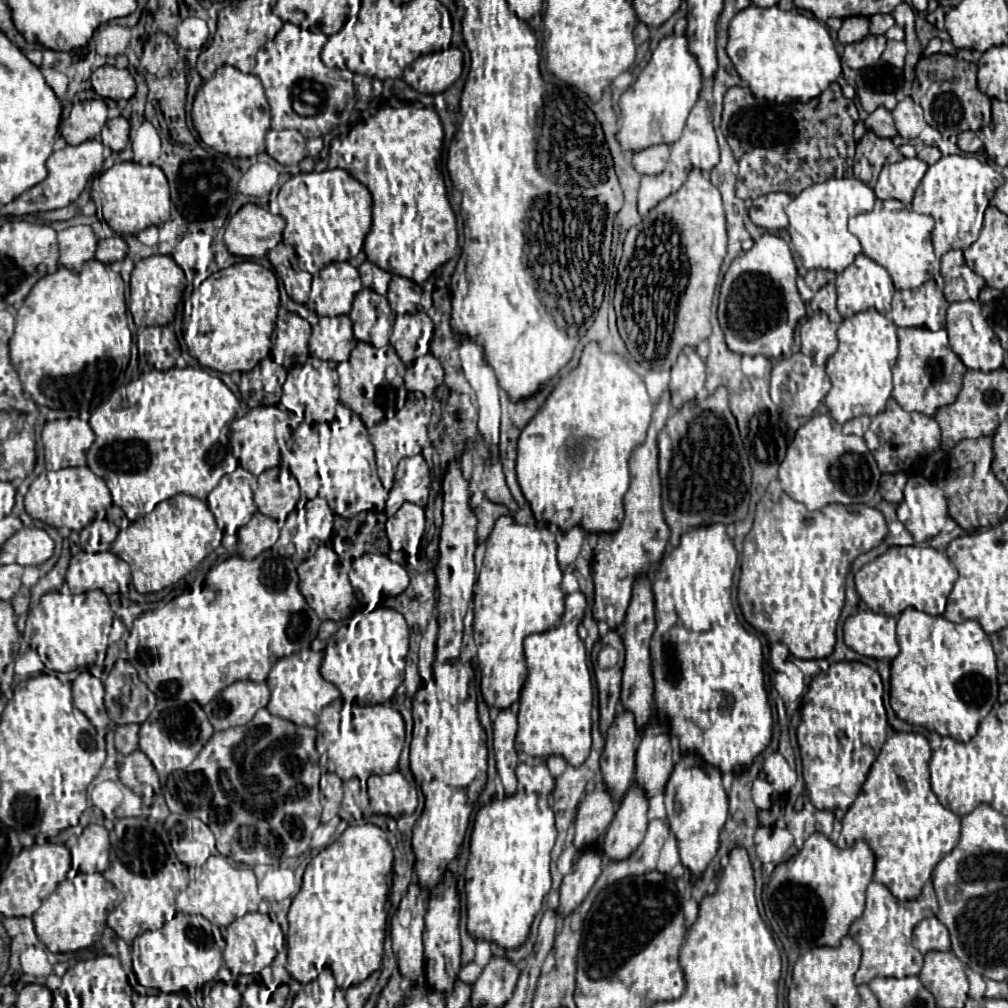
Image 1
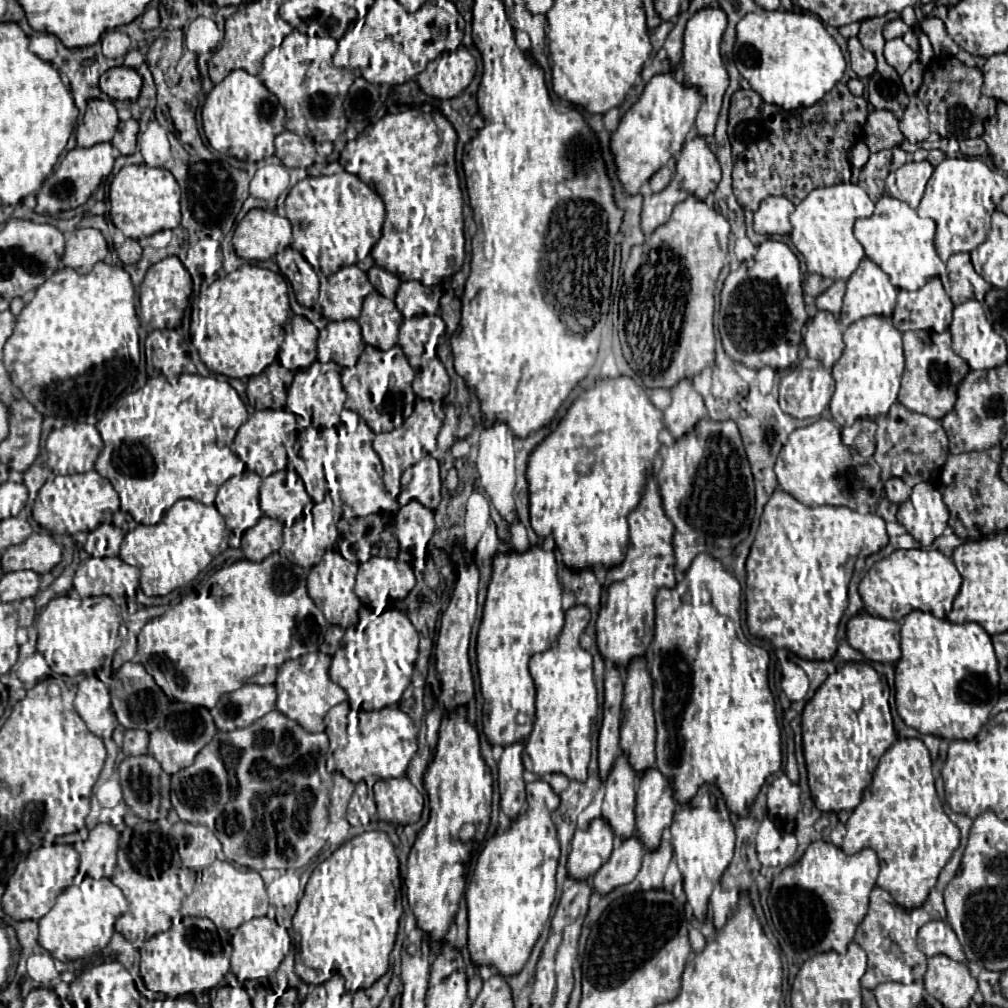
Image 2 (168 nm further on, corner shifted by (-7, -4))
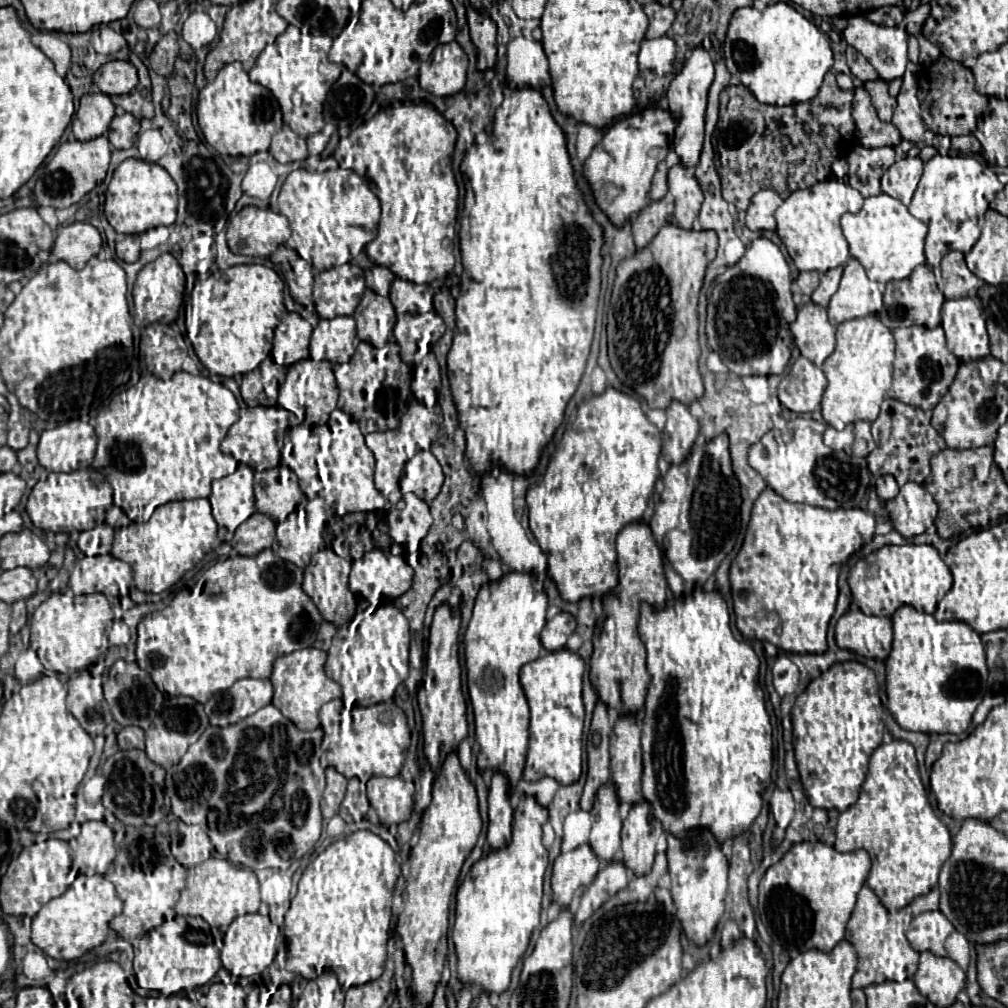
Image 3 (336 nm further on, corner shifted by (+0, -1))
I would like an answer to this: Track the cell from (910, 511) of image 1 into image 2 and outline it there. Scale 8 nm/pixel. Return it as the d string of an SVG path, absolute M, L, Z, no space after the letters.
M921 482L913 486L911 494L911 512L899 508L899 520L907 520L907 532L923 546L931 546L931 542L943 534L949 520L949 510L943 504L941 494L929 484Z

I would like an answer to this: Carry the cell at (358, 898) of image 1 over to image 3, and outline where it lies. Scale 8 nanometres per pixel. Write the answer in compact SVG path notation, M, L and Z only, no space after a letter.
M356 831L328 845L304 869L298 881L298 893L285 914L286 969L306 980L316 979L316 975L332 969L344 992L351 986L378 979L380 975L374 975L374 971L384 971L396 881L396 855L378 835Z

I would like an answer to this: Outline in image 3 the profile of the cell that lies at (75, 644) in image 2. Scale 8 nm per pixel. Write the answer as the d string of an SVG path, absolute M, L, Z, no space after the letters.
M70 591L52 593L30 617L30 648L36 652L45 670L76 673L104 657L108 649L108 631L112 627L112 617L112 607L101 593L81 596L74 596Z

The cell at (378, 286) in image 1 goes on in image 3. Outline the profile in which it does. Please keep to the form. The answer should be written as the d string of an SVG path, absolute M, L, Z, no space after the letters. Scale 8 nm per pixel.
M372 265L370 269L366 269L366 285L376 291L378 295L388 295L390 285L394 281L394 275L390 269L380 267L380 265Z

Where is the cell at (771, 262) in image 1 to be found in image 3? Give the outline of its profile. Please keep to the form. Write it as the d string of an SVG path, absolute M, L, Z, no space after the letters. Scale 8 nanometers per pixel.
M764 237L754 239L744 257L716 277L708 299L706 335L710 347L726 361L732 373L744 377L782 373L786 369L792 351L792 333L788 324L797 317L790 291L792 282L786 257L778 245Z

